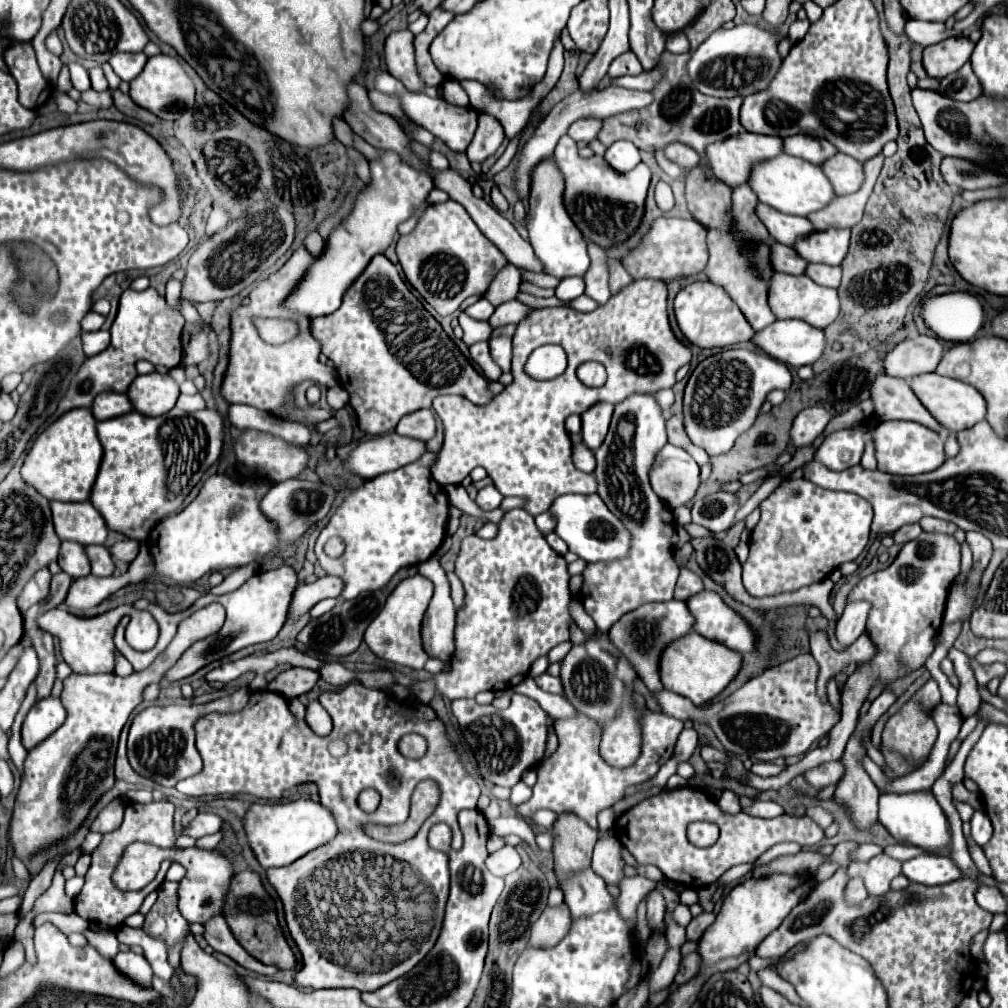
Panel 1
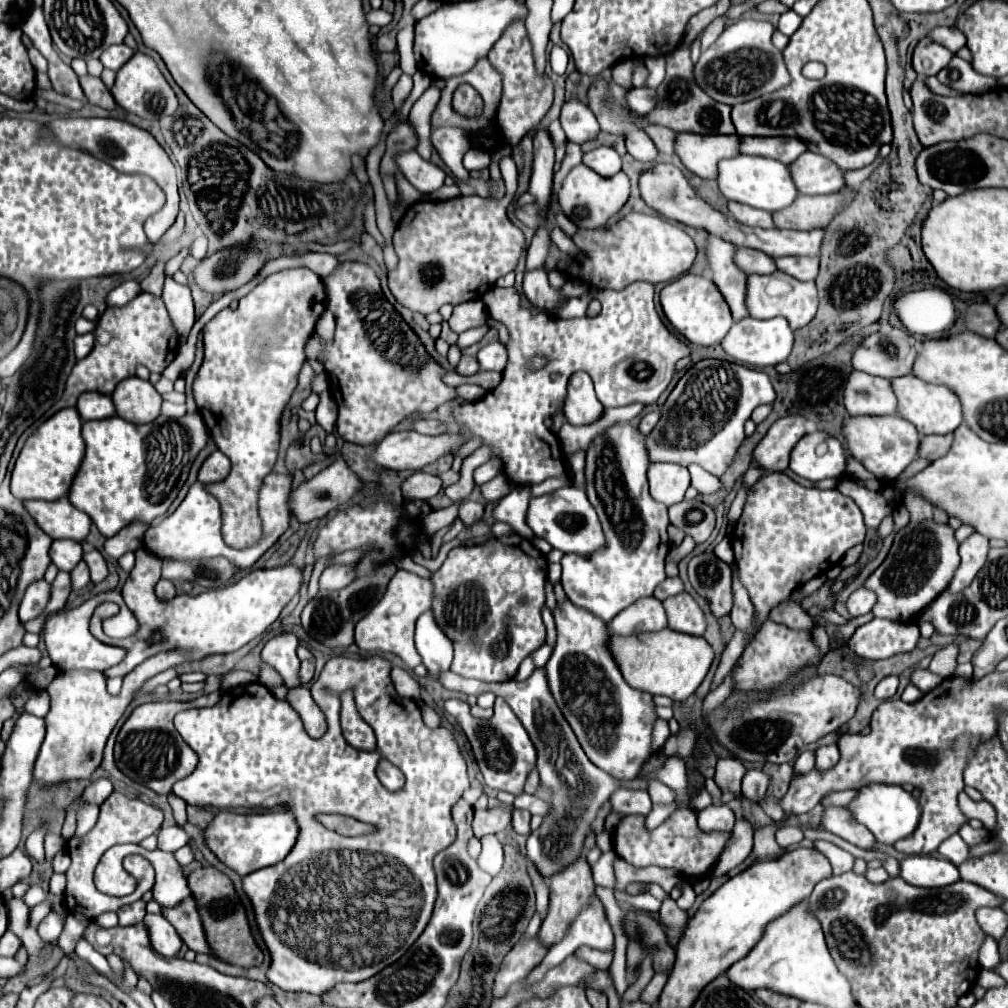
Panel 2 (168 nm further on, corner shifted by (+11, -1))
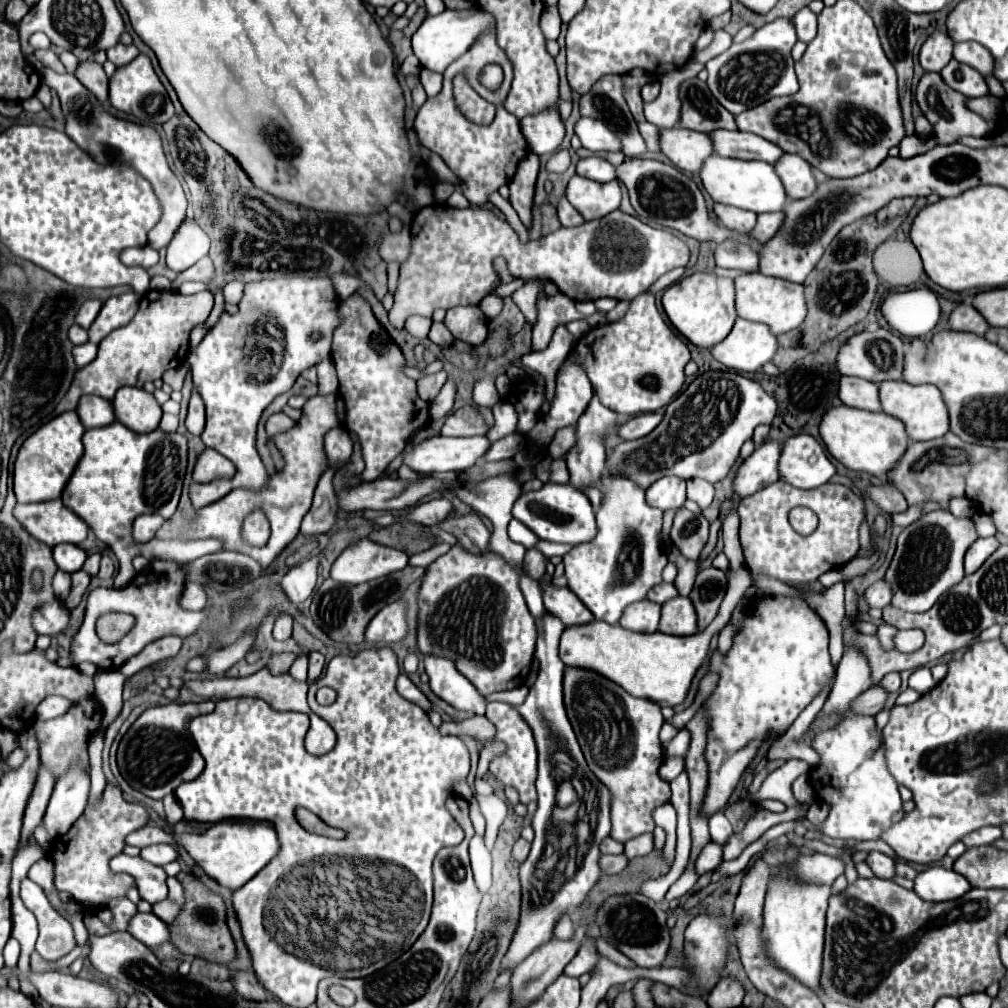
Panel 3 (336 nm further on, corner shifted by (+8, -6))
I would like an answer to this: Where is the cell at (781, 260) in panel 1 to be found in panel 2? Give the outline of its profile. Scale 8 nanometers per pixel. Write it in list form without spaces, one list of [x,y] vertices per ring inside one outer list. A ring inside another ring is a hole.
[[[739,247],[737,253],[733,255],[733,261],[737,261],[737,267],[747,275],[751,275],[751,273],[769,275],[769,273],[777,271],[777,267],[769,255],[755,251],[755,249],[747,249],[747,247]]]

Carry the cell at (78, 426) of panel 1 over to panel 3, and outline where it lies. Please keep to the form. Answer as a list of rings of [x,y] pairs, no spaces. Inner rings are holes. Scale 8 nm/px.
[[[64,412],[28,436],[18,452],[14,464],[14,494],[20,504],[28,502],[46,502],[62,496],[66,482],[70,480],[78,460],[84,454],[82,434],[84,426],[76,412]]]

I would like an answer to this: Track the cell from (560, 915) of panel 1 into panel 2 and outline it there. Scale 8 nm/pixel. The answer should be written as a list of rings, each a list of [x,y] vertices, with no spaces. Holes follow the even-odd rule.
[[[529,939],[525,943],[517,943],[503,959],[501,969],[497,973],[497,979],[493,983],[493,999],[505,997],[509,987],[529,975],[529,971],[539,965],[539,961],[545,957],[547,949],[539,943],[539,939]]]

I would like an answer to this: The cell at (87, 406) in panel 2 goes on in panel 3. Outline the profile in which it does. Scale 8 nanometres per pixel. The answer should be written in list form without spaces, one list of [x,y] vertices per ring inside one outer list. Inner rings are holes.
[[[82,396],[76,408],[80,422],[86,428],[98,428],[98,426],[108,426],[112,424],[114,418],[114,410],[112,404],[100,396]]]

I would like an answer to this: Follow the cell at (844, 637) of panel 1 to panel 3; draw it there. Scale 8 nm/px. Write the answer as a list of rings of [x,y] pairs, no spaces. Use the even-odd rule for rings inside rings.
[[[878,580],[864,592],[864,602],[868,608],[886,608],[890,604],[892,590],[888,590],[888,584],[884,580]]]

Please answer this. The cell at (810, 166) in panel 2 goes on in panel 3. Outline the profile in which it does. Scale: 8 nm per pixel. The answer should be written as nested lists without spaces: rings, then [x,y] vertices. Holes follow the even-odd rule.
[[[784,154],[774,166],[792,200],[802,200],[816,192],[818,182],[812,174],[812,166],[798,154]]]

